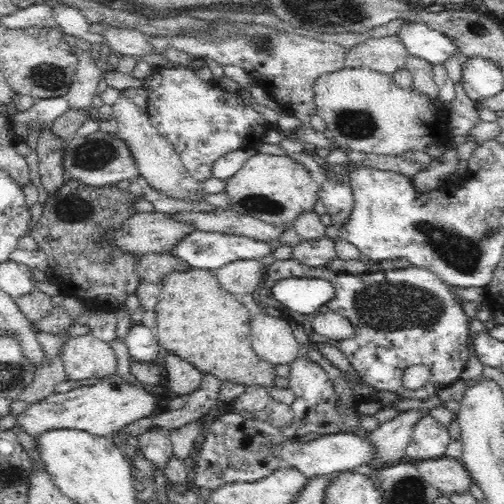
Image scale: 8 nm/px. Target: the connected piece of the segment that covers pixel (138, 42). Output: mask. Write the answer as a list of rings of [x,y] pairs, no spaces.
[[[106,26],[102,35],[111,50],[116,54],[128,55],[140,59],[154,53],[150,47],[150,37],[138,30]]]

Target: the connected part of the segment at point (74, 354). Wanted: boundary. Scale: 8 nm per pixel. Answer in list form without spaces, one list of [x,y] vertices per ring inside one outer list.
[[[90,333],[69,337],[62,346],[60,359],[68,379],[103,378],[116,372],[114,350]]]

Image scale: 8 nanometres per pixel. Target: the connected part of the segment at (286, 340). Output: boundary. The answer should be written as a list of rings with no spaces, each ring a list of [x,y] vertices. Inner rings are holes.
[[[264,310],[251,317],[251,343],[258,356],[276,364],[290,364],[298,358],[301,344],[292,335],[290,320],[270,316]]]

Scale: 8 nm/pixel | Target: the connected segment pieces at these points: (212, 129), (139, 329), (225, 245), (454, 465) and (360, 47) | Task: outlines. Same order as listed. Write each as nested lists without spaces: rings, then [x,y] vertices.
[[[158,67],[145,78],[143,86],[148,93],[146,112],[156,131],[176,149],[178,157],[190,176],[200,182],[212,178],[213,163],[234,150],[248,150],[262,143],[262,136],[272,125],[260,113],[246,105],[239,91],[228,92],[214,81],[202,80],[194,71],[184,67]]]
[[[142,322],[132,325],[123,338],[129,349],[130,358],[140,363],[156,363],[164,352],[155,335],[155,330]]]
[[[194,229],[176,244],[172,246],[172,251],[168,254],[184,262],[189,268],[216,272],[226,264],[236,260],[258,260],[273,253],[273,249],[268,245],[268,241],[250,239],[247,236],[224,234],[221,232],[204,232]]]
[[[442,456],[424,459],[414,463],[428,481],[440,494],[463,493],[468,491],[473,480],[459,459]]]
[[[397,35],[370,37],[346,51],[345,66],[392,75],[396,70],[405,68],[409,56],[407,48]]]

